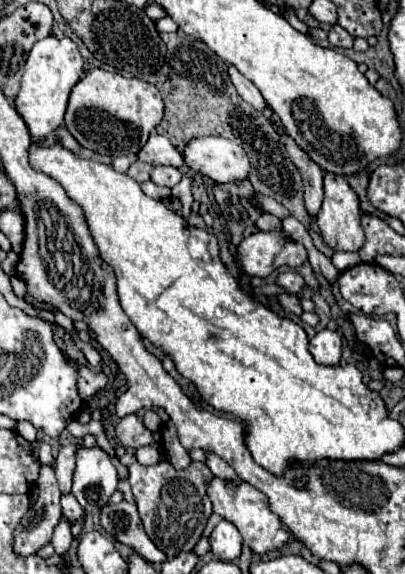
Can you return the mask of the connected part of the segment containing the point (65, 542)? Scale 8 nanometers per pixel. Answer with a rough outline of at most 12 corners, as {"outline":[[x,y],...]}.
{"outline":[[61,520],[53,532],[53,548],[65,554],[73,536],[67,520]]}

